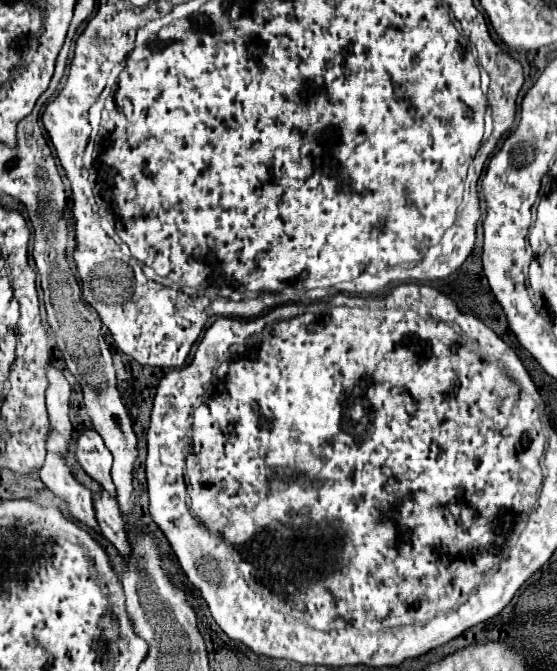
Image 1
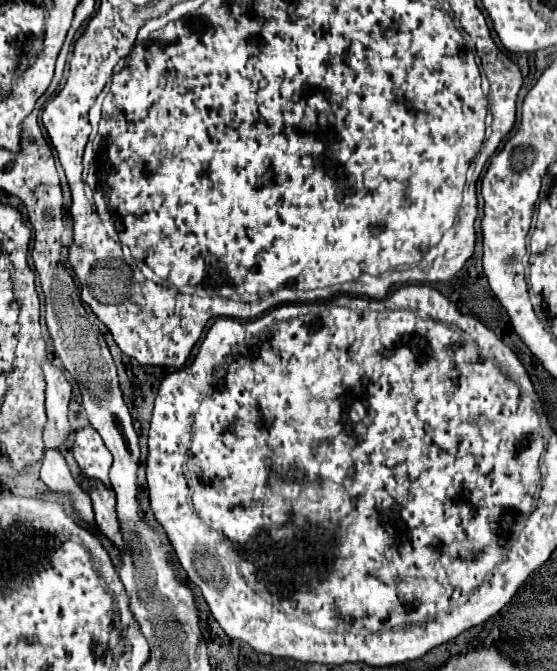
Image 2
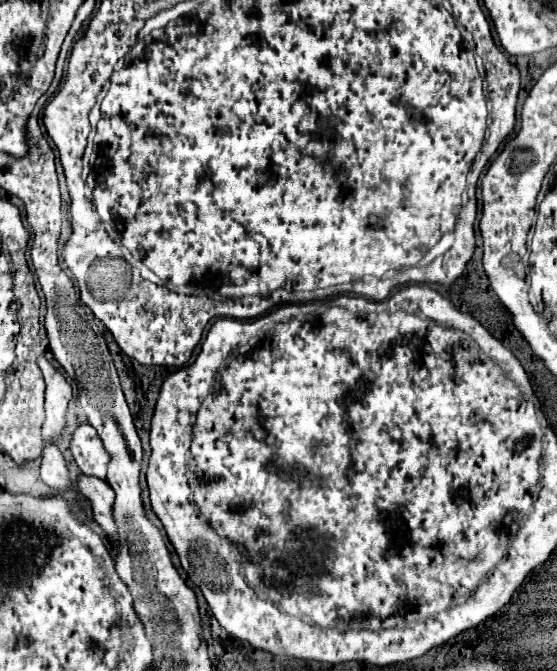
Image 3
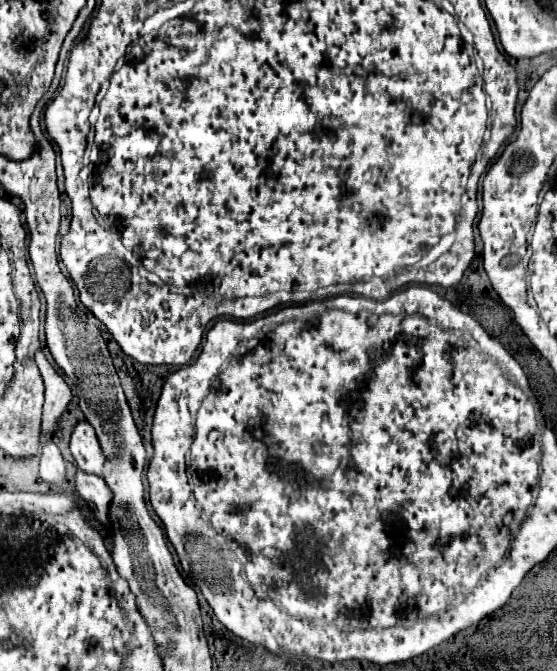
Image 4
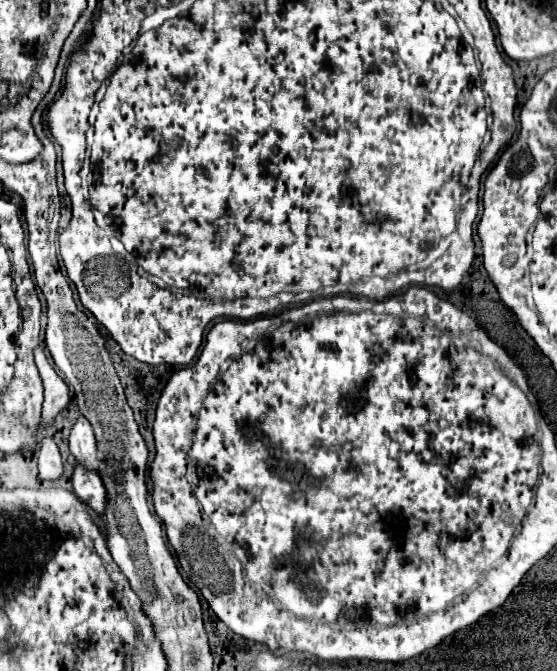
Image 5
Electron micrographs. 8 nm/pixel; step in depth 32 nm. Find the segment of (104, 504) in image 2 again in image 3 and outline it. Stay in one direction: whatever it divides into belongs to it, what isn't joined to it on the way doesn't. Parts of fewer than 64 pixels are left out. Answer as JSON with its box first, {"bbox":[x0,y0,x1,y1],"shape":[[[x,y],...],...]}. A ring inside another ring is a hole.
{"bbox":[78,474,116,542],"shape":[[[82,474],[78,478],[78,490],[90,500],[94,510],[94,520],[100,524],[106,536],[116,542],[116,524],[112,520],[112,500],[114,500],[112,488],[100,478]]]}

